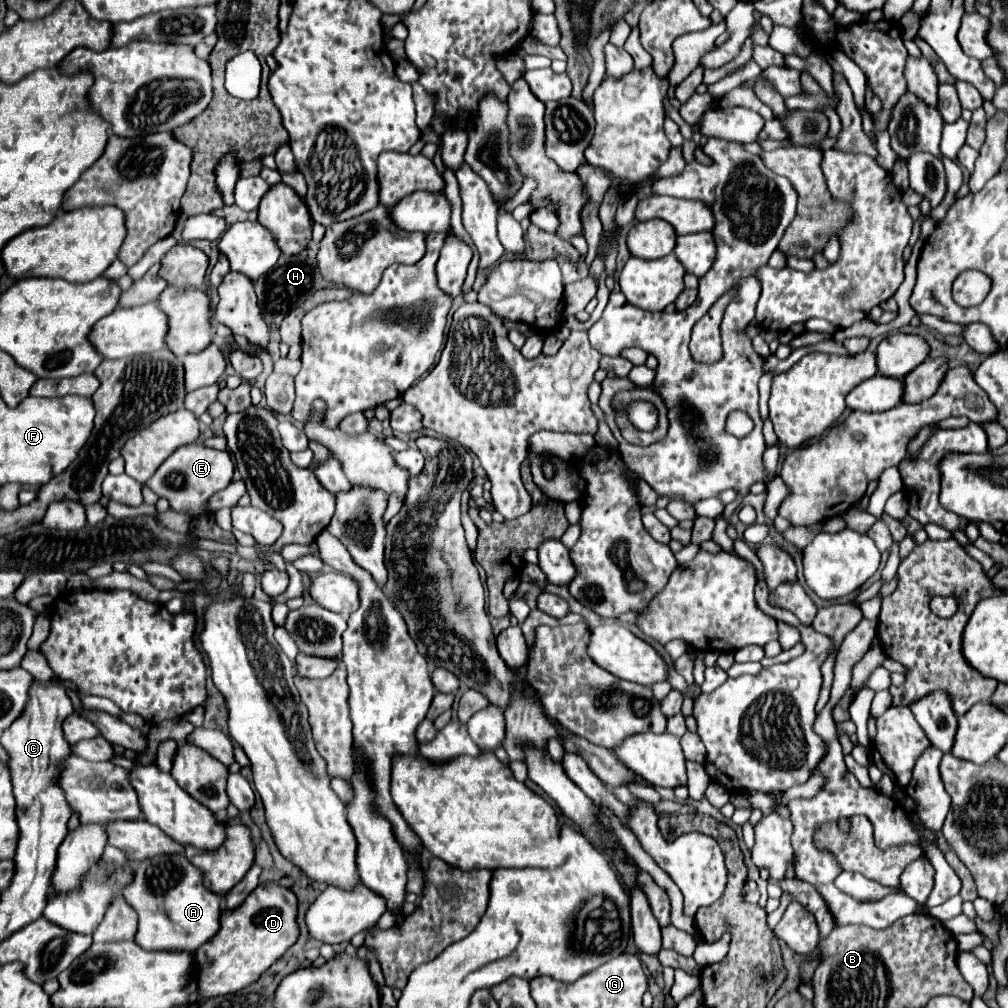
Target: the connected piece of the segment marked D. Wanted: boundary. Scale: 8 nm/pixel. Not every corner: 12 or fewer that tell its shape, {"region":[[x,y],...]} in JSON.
{"region":[[260,884],[194,952],[198,994],[254,984],[298,940],[298,898]]}

